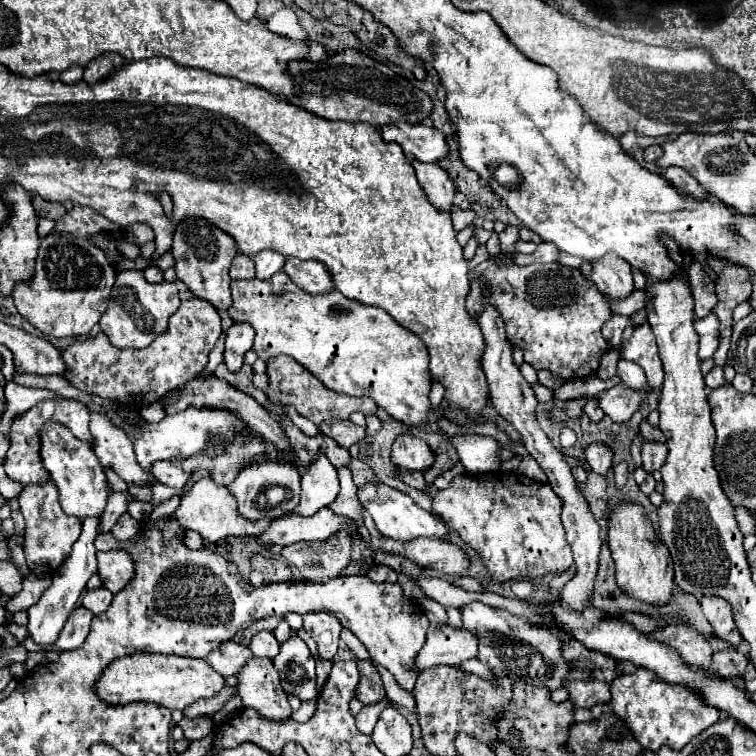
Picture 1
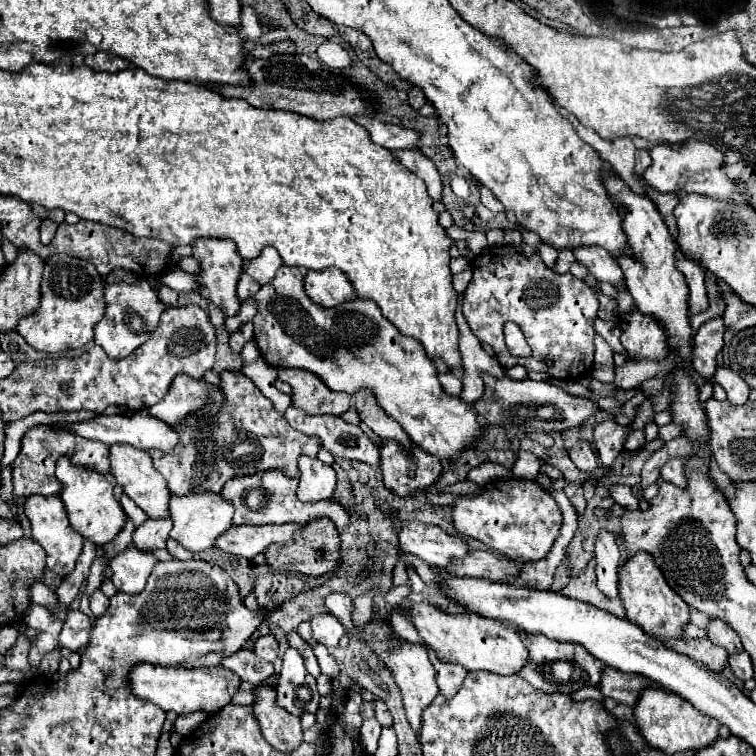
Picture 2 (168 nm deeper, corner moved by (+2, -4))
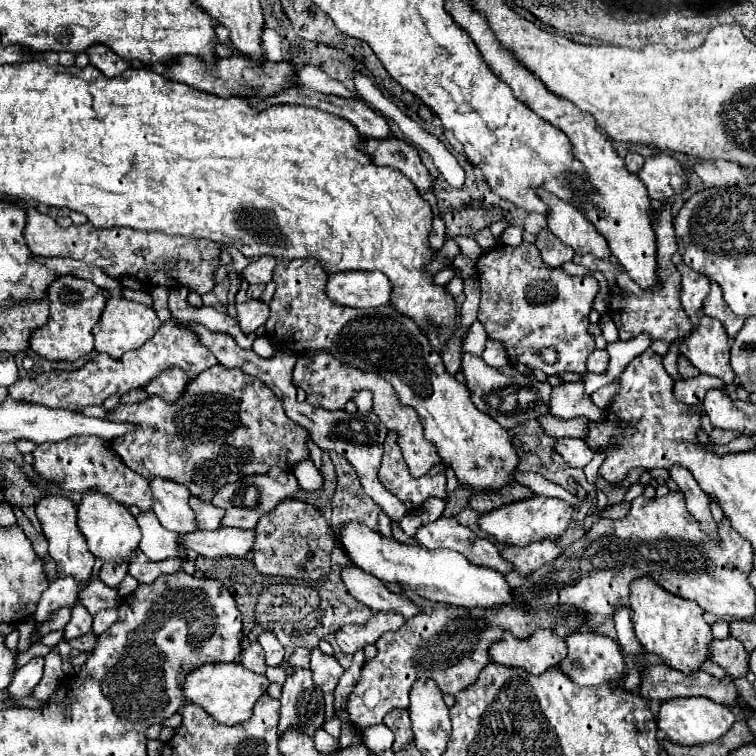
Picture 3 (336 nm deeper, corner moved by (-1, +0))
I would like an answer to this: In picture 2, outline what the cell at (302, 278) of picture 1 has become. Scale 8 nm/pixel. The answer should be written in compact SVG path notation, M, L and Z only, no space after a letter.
M329 267L325 271L309 271L305 275L307 295L321 307L335 307L343 301L357 299L357 293L351 281L337 267Z

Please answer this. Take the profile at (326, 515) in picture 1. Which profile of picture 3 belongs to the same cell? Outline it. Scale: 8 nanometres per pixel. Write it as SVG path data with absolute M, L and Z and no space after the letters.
M220 527L208 533L196 533L184 541L188 549L194 549L204 557L244 557L252 551L256 531L244 531L236 527Z

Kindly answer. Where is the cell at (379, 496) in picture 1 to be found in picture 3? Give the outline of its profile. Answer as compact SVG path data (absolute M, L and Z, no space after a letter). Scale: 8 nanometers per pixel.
M440 517L434 523L422 525L416 533L418 537L418 545L426 547L426 549L452 549L462 553L470 563L474 565L482 565L482 567L492 567L500 573L510 573L512 565L508 565L508 561L504 561L498 553L498 547L494 543L490 543L488 539L476 537L468 527L456 523L454 519L446 519Z

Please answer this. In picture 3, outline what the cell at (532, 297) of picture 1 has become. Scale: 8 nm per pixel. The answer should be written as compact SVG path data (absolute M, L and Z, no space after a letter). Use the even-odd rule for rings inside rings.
M522 243L518 247L510 245L496 245L488 253L484 253L476 261L478 281L480 281L480 307L478 307L478 321L486 327L490 339L500 341L506 347L508 359L512 365L528 365L530 369L540 369L546 375L558 375L564 371L572 373L586 373L586 361L594 351L594 337L588 331L588 313L592 309L592 301L598 293L598 281L592 275L584 277L570 277L560 267L550 267L542 261L540 251L534 243ZM540 347L554 347L558 351L558 361L554 365L544 363L538 353Z

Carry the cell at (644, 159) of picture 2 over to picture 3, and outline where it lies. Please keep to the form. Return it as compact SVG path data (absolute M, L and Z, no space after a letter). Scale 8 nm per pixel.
M628 153L624 161L626 161L626 169L630 173L638 173L642 169L642 165L644 165L644 157L640 153Z

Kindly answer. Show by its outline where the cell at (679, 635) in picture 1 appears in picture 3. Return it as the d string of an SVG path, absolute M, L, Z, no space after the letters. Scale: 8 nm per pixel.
M734 637L712 641L708 645L710 661L720 665L730 677L744 677L748 673L748 651Z

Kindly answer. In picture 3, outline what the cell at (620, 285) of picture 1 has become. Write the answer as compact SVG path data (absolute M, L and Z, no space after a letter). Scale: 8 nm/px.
M540 191L540 197L548 203L548 229L566 245L570 245L578 255L592 253L598 259L608 259L608 241L596 231L596 227L584 217L584 213L562 199L556 199L548 191Z

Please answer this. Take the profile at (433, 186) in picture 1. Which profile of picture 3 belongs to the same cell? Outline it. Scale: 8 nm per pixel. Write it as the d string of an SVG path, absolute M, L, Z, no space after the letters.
M390 137L390 141L366 139L362 149L372 157L376 165L388 165L402 171L418 189L422 189L422 193L432 189L434 179L424 167L418 151L410 143L396 137Z

